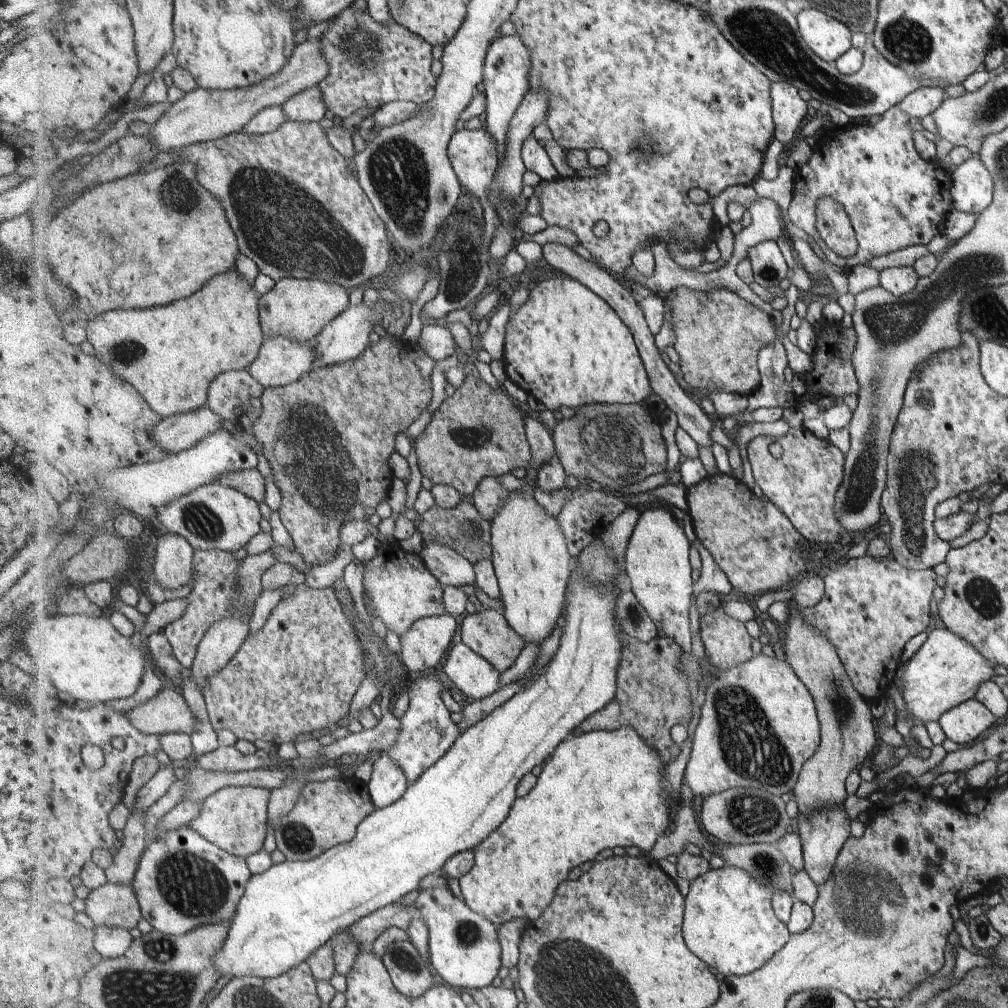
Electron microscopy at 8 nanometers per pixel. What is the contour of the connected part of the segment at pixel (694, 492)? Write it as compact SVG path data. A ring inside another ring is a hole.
M713 474L696 486L686 488L686 496L698 539L711 551L735 590L761 595L785 589L797 576L809 572L807 566L809 559L814 557L814 547L799 529L795 530L790 517L782 509L765 495L755 496L735 476ZM803 545L808 554L801 549Z

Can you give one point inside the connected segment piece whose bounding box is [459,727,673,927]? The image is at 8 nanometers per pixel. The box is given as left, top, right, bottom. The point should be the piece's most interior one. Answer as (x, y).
(603, 789)

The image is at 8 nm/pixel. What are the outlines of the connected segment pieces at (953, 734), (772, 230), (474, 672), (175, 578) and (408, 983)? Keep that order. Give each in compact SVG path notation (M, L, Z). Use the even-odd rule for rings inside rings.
M974 698L964 700L950 708L938 720L943 734L955 744L969 744L993 722L999 722L980 702Z
M760 198L758 203L748 208L751 213L751 224L735 236L733 256L729 268L735 268L748 256L748 250L766 240L777 240L781 227L786 223L785 213L780 204L773 199Z
M463 641L451 648L443 668L455 686L475 701L500 689L502 673Z
M160 529L160 537L154 552L153 565L150 569L154 572L157 582L162 587L178 587L189 584L192 578L192 568L195 550L187 539L178 534L163 531Z
M410 941L394 942L382 956L394 985L408 997L425 994L439 978Z

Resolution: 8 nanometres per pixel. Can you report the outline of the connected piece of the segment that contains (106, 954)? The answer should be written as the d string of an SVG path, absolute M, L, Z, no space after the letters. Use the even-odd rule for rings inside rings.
M105 926L96 928L95 931L94 948L105 959L123 956L134 942L131 932L127 929Z

